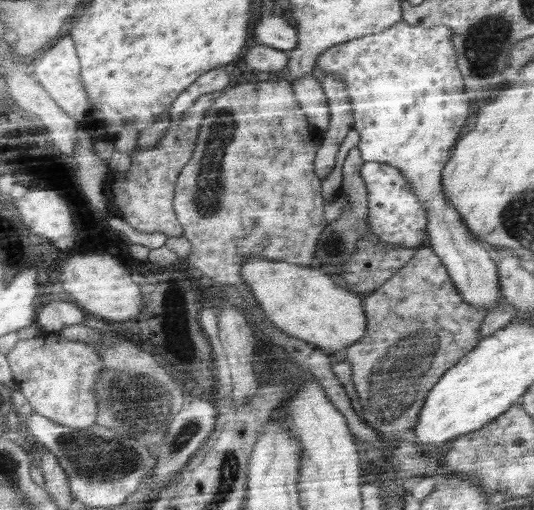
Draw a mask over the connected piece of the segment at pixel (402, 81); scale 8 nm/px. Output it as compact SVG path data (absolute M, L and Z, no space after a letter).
M401 21L383 32L359 37L339 45L325 49L317 57L316 71L321 74L334 74L337 81L346 84L345 92L351 99L353 107L353 129L359 133L359 146L363 162L377 162L401 169L409 185L413 185L413 193L417 193L421 205L425 205L428 214L427 244L433 248L439 260L448 269L458 293L466 303L473 306L485 306L489 311L497 306L501 295L500 271L497 264L489 256L489 244L485 244L467 228L459 210L447 200L441 177L444 168L452 158L453 149L463 135L463 125L469 117L469 97L466 85L457 68L458 54L452 42L454 31L447 25L436 27L410 26Z

